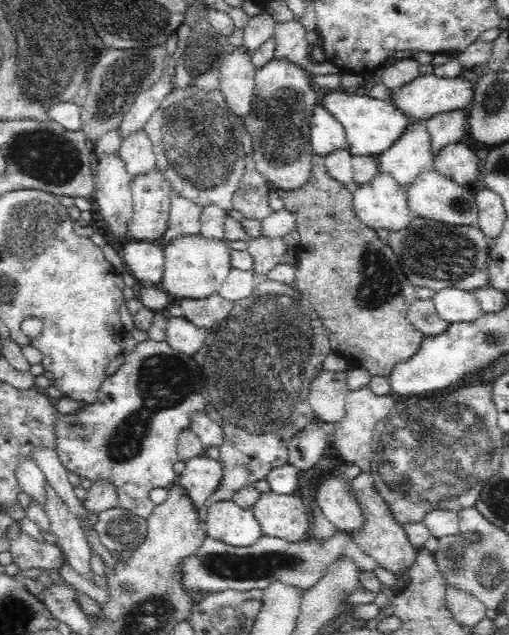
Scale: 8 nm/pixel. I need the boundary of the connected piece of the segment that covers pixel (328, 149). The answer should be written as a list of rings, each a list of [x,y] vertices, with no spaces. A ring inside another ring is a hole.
[[[319,104],[314,109],[310,124],[312,124],[310,144],[315,155],[324,158],[338,151],[349,150],[349,141],[346,138],[344,126],[324,106]]]

